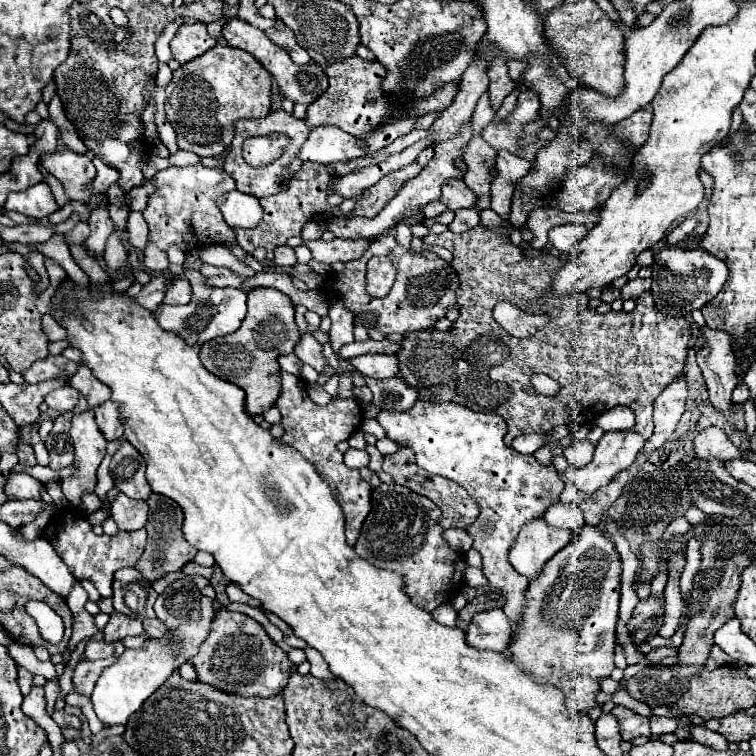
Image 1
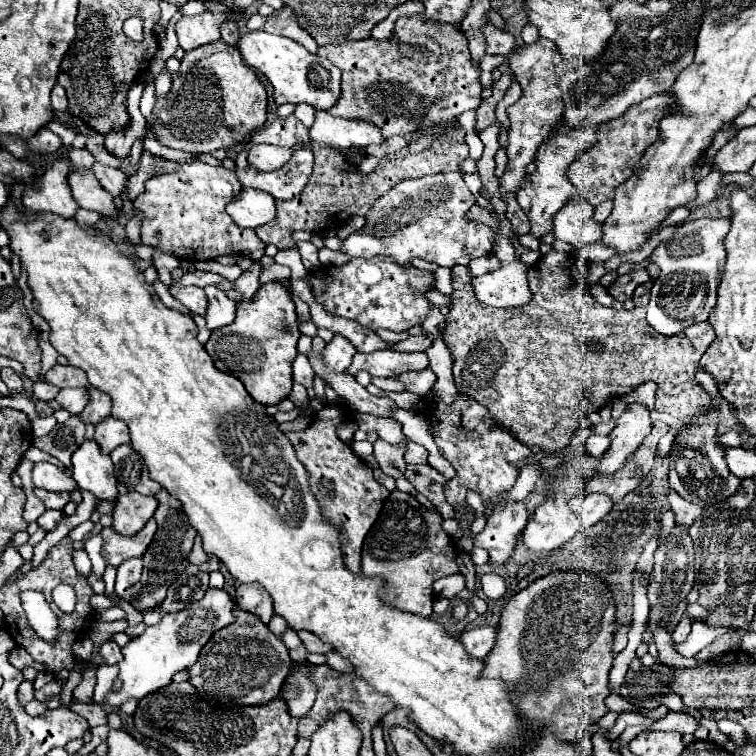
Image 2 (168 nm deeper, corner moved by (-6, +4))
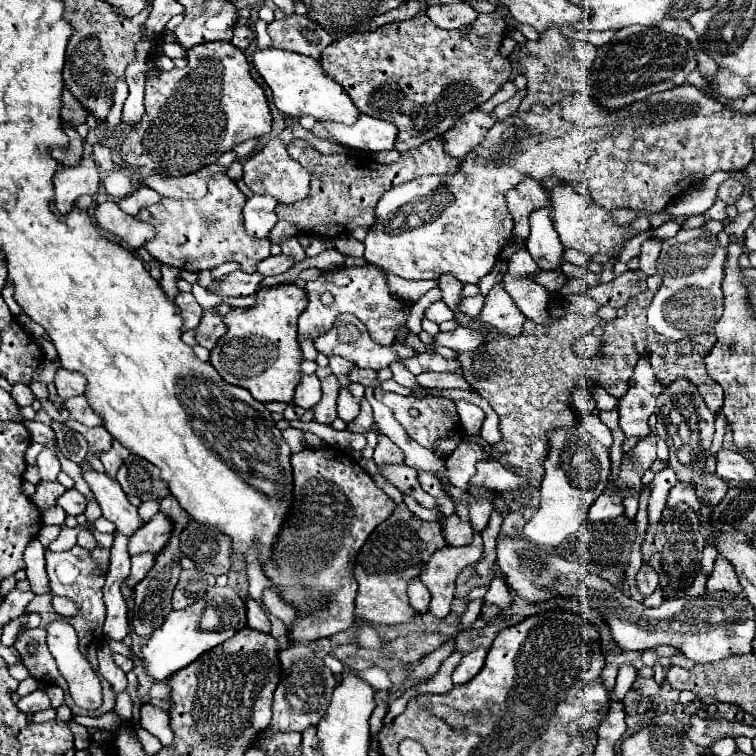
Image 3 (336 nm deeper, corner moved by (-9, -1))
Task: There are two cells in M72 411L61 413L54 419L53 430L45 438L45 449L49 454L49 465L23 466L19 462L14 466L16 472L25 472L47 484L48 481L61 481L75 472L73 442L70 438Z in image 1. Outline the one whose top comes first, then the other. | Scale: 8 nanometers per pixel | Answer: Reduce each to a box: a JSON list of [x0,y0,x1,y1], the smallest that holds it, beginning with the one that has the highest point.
[[45,411,74,470],[14,462,75,484]]

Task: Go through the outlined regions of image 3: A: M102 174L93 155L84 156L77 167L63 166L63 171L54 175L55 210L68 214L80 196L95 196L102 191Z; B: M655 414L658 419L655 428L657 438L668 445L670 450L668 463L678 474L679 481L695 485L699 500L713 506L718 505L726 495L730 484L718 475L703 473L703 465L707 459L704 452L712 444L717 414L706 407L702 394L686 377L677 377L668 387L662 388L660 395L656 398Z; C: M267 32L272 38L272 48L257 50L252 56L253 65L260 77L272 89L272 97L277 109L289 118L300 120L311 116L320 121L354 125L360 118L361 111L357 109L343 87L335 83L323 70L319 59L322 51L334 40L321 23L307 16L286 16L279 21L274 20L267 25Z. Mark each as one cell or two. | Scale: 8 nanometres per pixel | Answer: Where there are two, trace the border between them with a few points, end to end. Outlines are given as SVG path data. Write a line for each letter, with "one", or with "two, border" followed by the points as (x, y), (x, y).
A: one
B: one
C: two, border (273, 47), (291, 50), (318, 60)

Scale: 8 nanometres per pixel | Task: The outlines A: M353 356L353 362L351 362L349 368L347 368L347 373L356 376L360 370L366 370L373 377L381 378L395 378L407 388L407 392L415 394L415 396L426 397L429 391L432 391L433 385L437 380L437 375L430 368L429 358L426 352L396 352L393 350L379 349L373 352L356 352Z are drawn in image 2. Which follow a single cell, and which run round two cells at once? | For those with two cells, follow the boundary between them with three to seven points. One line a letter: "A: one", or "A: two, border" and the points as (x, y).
A: two, border (429, 367), (404, 371), (396, 376)

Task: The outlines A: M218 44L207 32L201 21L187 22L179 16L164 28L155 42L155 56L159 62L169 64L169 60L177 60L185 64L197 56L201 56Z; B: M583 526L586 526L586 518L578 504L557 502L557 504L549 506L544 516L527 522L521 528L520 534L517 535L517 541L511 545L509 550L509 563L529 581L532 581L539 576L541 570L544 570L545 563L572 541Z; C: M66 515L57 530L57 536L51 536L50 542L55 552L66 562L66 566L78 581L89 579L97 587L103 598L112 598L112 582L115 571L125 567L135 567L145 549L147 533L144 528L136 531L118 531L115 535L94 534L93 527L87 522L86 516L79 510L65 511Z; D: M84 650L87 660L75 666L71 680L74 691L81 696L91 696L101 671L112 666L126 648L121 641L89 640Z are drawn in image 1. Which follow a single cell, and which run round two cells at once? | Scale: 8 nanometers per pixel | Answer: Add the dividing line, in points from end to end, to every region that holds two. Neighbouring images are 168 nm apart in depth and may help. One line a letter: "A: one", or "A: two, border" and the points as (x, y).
A: two, border (186, 22), (175, 32), (175, 35), (170, 40), (169, 48), (173, 58)
B: two, border (542, 516), (555, 528), (568, 529), (575, 535)
C: one
D: two, border (112, 643), (112, 656), (94, 660), (87, 659)

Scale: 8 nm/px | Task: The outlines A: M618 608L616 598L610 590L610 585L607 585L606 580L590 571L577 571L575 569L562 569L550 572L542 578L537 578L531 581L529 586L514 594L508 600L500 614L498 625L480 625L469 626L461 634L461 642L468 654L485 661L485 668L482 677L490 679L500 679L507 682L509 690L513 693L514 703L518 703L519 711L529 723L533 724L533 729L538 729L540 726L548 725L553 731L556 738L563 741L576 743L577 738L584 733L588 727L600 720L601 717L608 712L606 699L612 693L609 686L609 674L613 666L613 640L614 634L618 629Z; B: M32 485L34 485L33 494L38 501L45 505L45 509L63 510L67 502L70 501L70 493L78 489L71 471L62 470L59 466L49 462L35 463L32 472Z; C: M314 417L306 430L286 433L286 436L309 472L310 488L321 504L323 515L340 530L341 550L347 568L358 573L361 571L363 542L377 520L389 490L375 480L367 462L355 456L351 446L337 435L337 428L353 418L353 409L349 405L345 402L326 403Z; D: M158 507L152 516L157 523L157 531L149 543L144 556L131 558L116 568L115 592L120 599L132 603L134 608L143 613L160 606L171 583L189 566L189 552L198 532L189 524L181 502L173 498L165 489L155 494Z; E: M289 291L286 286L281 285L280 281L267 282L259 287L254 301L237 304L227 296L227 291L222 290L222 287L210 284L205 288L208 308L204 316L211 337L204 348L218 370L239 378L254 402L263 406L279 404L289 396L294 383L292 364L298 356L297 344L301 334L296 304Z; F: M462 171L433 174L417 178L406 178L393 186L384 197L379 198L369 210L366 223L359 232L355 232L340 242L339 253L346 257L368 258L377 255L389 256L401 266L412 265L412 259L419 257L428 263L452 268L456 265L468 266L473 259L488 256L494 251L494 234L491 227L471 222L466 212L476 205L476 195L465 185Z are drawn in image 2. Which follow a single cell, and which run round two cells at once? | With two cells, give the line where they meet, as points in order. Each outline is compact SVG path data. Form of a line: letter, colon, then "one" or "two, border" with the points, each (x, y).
A: two, border (498, 625), (494, 645), (486, 654), (484, 660)
B: two, border (34, 488), (38, 487), (51, 492), (70, 492)
C: one
D: two, border (142, 557), (142, 587), (137, 599), (132, 603)
E: two, border (237, 304), (235, 306), (234, 320), (211, 331)
F: one

